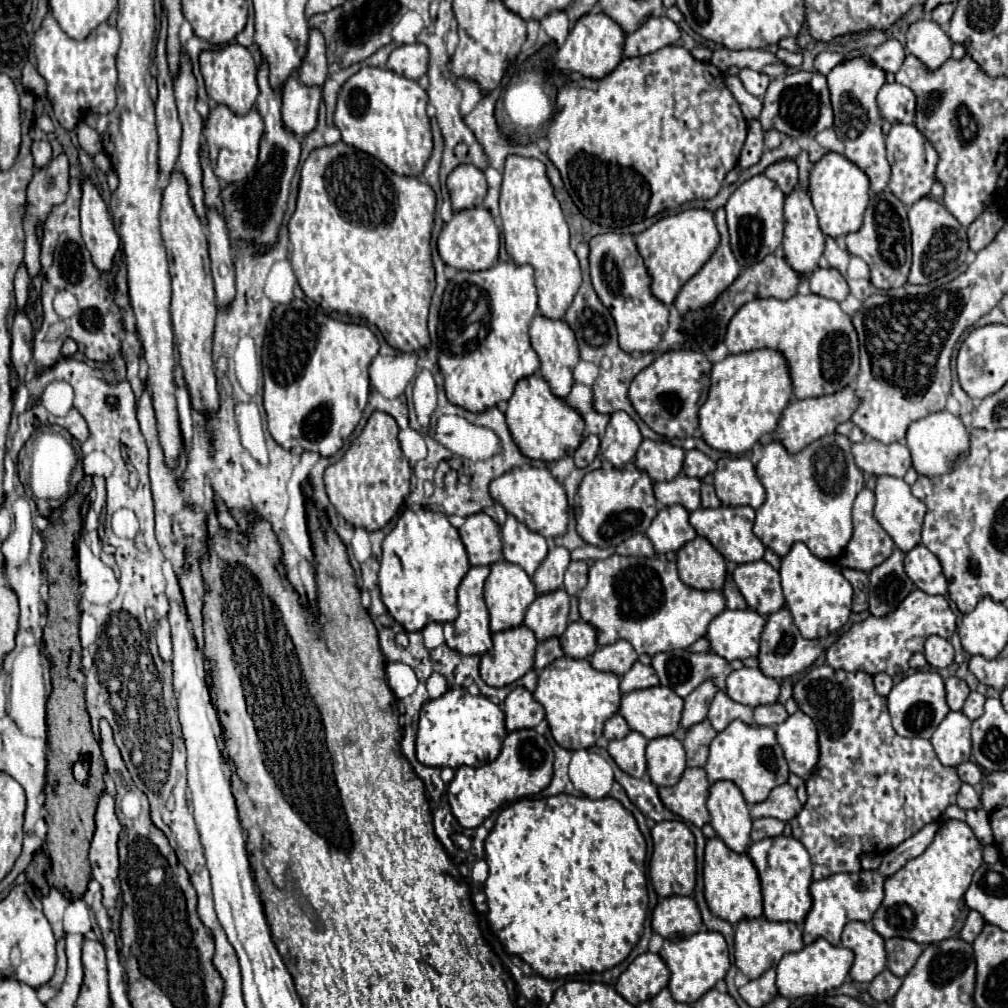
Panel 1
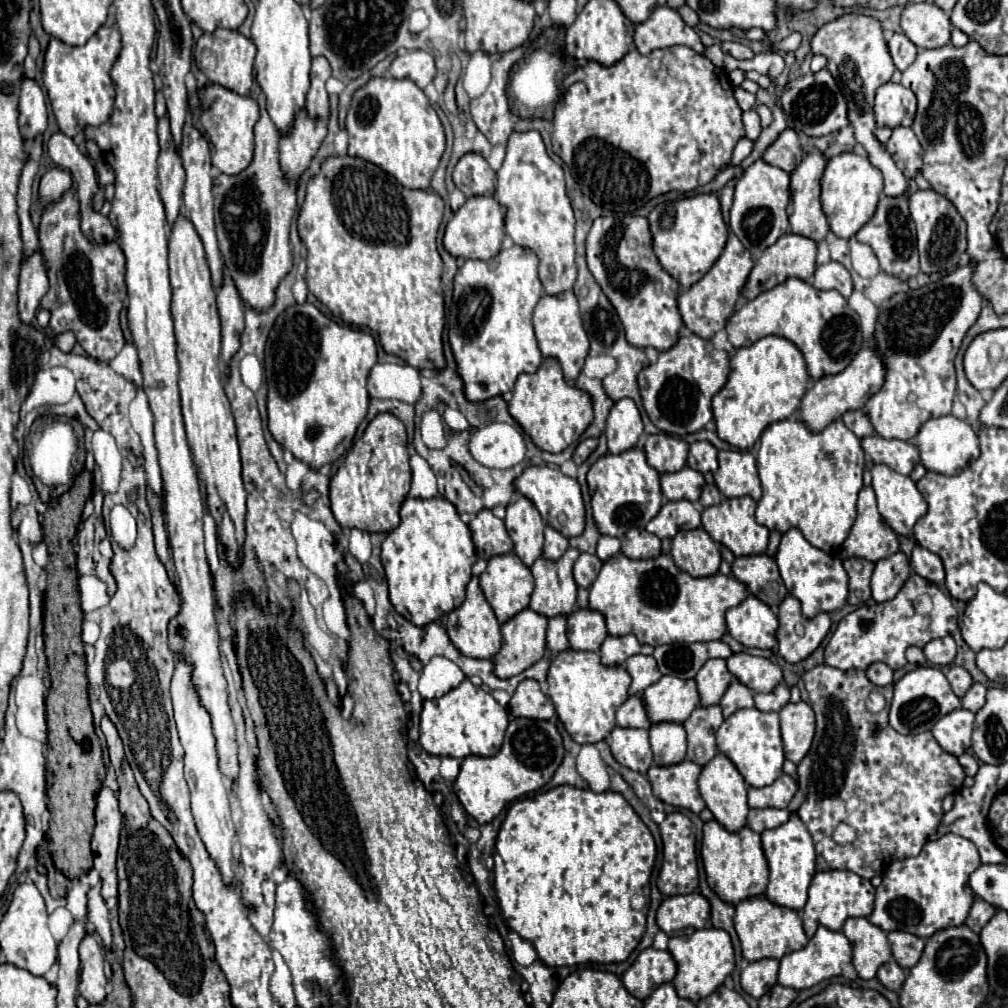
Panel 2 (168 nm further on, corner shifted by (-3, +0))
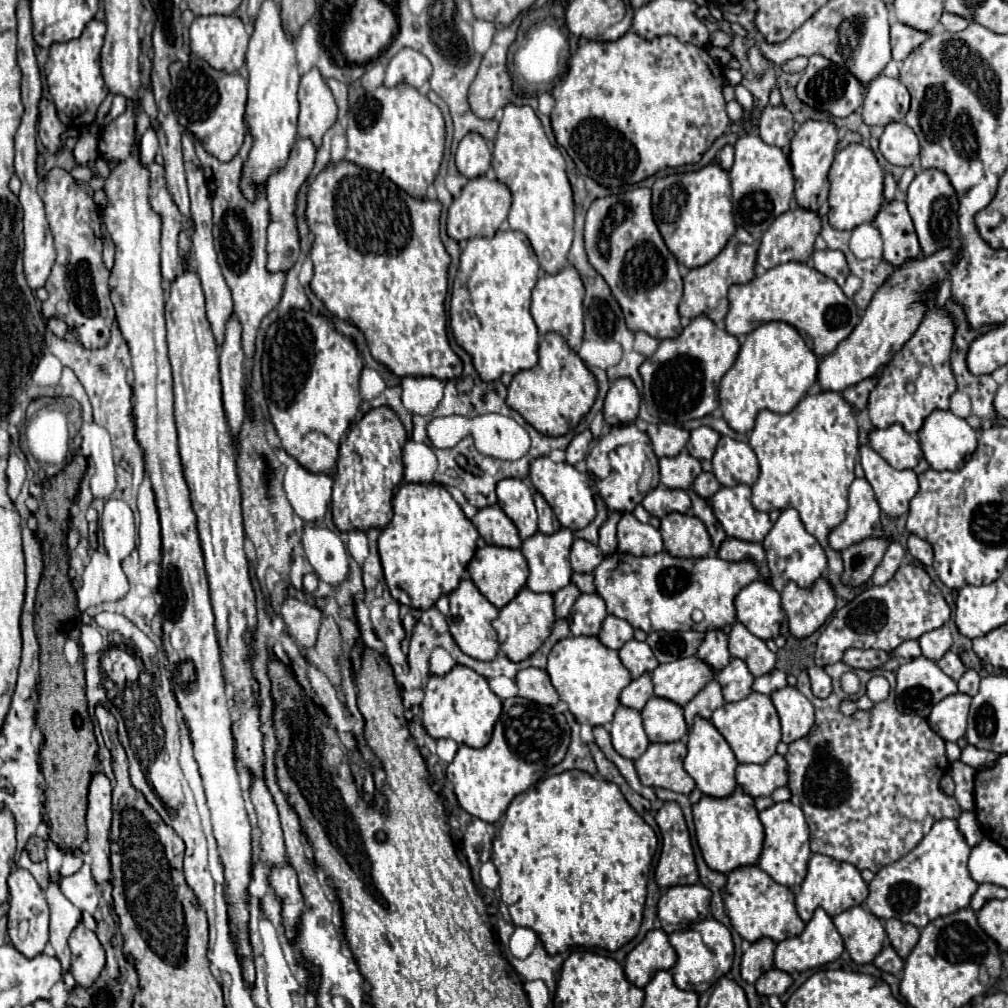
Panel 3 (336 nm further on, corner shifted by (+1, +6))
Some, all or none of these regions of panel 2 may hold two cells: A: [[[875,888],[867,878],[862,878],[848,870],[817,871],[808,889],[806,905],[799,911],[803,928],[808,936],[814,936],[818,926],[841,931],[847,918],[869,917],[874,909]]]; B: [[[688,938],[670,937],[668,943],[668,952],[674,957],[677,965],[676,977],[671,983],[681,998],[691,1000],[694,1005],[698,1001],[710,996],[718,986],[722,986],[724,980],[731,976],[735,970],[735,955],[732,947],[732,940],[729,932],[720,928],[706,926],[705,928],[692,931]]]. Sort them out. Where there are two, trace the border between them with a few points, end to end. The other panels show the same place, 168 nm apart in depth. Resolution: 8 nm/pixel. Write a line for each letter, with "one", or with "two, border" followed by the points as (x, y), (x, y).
A: one
B: one

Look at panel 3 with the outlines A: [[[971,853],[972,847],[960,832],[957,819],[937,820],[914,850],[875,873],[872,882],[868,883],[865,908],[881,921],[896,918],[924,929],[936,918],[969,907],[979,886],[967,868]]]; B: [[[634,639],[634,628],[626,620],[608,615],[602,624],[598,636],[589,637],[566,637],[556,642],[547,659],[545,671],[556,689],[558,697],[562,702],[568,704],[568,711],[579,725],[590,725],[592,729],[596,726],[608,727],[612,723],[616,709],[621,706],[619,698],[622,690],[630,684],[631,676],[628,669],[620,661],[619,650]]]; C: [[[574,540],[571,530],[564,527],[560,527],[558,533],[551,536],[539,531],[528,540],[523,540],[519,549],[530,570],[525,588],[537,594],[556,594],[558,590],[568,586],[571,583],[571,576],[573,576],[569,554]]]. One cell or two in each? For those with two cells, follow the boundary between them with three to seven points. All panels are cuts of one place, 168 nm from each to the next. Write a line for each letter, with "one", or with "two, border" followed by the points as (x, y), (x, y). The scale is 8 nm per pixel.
A: one
B: two, border (597, 636), (607, 648), (618, 651)
C: one

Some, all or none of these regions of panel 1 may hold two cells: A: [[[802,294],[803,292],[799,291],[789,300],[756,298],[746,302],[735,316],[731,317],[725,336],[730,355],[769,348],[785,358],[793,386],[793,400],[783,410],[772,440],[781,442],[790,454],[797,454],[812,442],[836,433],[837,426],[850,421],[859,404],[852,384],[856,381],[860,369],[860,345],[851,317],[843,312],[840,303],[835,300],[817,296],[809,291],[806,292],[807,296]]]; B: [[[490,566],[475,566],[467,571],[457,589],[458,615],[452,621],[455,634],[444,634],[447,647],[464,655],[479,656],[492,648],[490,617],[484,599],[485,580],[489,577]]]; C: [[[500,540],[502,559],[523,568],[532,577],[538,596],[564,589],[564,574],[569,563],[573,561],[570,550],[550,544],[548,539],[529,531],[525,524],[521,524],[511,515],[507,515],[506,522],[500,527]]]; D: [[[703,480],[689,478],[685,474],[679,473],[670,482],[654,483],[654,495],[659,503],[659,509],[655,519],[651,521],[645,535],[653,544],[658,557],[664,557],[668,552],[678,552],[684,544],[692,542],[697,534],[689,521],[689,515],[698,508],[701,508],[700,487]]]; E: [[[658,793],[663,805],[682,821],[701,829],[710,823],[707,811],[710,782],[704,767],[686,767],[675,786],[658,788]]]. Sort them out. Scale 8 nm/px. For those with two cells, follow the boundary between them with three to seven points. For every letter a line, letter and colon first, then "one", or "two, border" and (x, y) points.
A: two, border (851, 387), (843, 387), (834, 393), (818, 397), (793, 398)
B: one
C: two, border (550, 544), (546, 556), (532, 576)
D: two, border (659, 506), (678, 503), (690, 512)
E: one

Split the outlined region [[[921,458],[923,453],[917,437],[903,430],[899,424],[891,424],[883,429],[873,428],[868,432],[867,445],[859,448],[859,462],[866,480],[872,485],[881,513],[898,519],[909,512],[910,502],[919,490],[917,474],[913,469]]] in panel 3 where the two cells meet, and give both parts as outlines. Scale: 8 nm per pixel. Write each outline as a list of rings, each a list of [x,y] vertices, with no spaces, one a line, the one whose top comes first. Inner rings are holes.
[[[899,424],[868,432],[867,445],[871,446],[892,468],[914,469],[923,458],[917,437],[903,430]]]
[[[861,445],[859,459],[866,480],[872,485],[881,513],[898,519],[909,512],[912,498],[919,490],[913,469],[896,470],[869,445]]]

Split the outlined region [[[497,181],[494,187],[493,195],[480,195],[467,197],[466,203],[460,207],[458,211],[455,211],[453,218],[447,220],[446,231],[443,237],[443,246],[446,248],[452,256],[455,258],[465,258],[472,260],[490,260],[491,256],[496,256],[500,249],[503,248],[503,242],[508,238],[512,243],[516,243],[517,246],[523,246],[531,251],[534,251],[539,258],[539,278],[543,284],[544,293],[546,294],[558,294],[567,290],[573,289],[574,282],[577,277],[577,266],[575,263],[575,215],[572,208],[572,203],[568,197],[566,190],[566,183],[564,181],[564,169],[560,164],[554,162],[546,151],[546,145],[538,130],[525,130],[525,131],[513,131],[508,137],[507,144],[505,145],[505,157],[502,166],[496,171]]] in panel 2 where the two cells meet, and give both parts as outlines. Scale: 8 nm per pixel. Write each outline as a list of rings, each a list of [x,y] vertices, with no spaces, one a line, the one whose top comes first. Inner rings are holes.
[[[525,130],[525,131],[513,131],[508,137],[507,144],[505,145],[505,157],[502,166],[496,171],[497,181],[494,187],[494,195],[500,204],[503,204],[507,209],[505,216],[505,235],[512,243],[516,243],[517,246],[523,246],[531,251],[534,251],[539,258],[539,278],[543,284],[544,293],[546,294],[558,294],[567,290],[573,289],[574,282],[577,277],[577,266],[575,263],[575,215],[572,208],[572,203],[568,197],[566,190],[566,183],[564,181],[564,169],[560,164],[554,162],[546,151],[546,145],[538,130]]]
[[[494,194],[467,197],[466,203],[455,211],[453,218],[447,220],[443,246],[455,258],[490,260],[503,248],[506,212],[507,209]]]

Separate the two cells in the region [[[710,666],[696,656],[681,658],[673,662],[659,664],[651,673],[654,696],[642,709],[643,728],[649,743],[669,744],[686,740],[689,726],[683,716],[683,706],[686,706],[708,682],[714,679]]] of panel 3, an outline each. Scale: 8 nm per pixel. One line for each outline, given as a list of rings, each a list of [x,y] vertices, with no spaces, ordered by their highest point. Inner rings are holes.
[[[696,656],[659,664],[651,673],[654,696],[686,706],[714,679],[710,666]]]
[[[653,696],[642,709],[641,717],[649,743],[669,744],[686,740],[689,726],[683,716],[683,707],[678,704]]]

